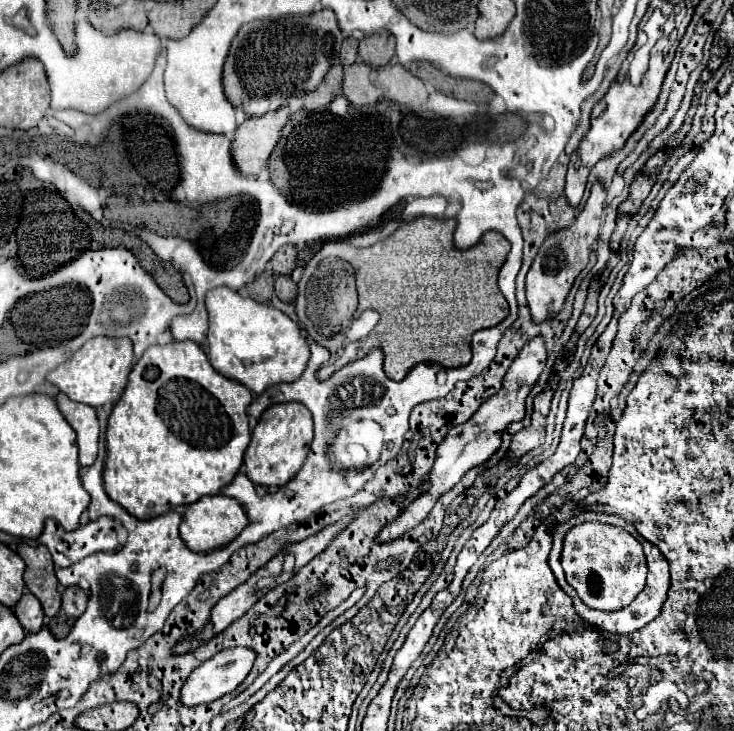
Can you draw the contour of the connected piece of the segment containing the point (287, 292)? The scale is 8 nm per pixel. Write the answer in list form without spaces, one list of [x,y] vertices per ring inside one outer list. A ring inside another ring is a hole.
[[[281,275],[275,281],[275,295],[285,301],[285,303],[293,303],[297,297],[297,285],[291,281],[289,275]]]

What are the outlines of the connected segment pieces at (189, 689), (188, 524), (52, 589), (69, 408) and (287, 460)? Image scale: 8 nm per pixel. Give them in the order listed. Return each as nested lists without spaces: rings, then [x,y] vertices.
[[[233,647],[233,649],[223,649],[219,651],[215,657],[207,659],[205,663],[201,663],[187,679],[185,687],[181,689],[181,699],[187,707],[195,707],[201,703],[211,703],[231,691],[235,691],[245,677],[249,675],[249,671],[253,669],[253,663],[257,659],[257,653],[249,647]]]
[[[211,495],[211,497],[201,497],[197,503],[189,505],[183,521],[181,521],[181,539],[185,541],[185,545],[195,551],[195,553],[207,553],[211,549],[219,549],[225,547],[227,543],[231,543],[245,527],[247,527],[249,519],[241,507],[241,503],[237,503],[231,497],[225,495]]]
[[[29,543],[17,545],[19,557],[25,561],[25,585],[41,601],[45,615],[51,619],[61,609],[61,591],[55,577],[53,559],[45,545],[31,547]]]
[[[59,393],[55,397],[57,407],[61,415],[67,419],[67,423],[77,433],[77,445],[79,445],[79,463],[81,467],[89,467],[97,459],[99,449],[99,421],[95,415],[95,409],[89,405],[73,403],[67,395]]]
[[[281,403],[277,407],[269,407],[269,411],[261,415],[257,427],[253,429],[251,443],[245,451],[247,477],[257,485],[283,487],[305,463],[311,439],[313,439],[313,419],[309,411],[305,411],[305,407],[297,403]]]

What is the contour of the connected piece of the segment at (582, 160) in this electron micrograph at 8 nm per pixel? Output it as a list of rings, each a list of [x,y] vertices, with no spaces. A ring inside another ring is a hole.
[[[661,59],[661,67],[649,67],[647,75],[643,77],[643,83],[639,87],[631,85],[631,81],[615,81],[607,95],[593,107],[591,111],[591,129],[587,131],[585,139],[581,141],[579,149],[571,155],[571,161],[569,161],[569,171],[567,171],[567,185],[565,185],[565,195],[567,195],[567,201],[571,205],[579,205],[581,197],[583,197],[583,191],[585,191],[585,181],[587,181],[587,175],[589,171],[593,169],[593,165],[617,151],[623,147],[623,143],[627,141],[627,137],[637,129],[637,125],[643,121],[645,113],[655,105],[657,101],[657,95],[661,91],[661,83],[665,79],[665,71],[669,67],[671,59]]]

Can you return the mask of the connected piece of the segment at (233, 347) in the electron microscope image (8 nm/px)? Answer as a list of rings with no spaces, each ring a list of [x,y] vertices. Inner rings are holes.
[[[215,287],[207,293],[209,311],[209,361],[217,373],[227,379],[237,379],[255,395],[261,395],[269,385],[291,383],[301,377],[309,361],[309,345],[301,329],[285,313],[271,305],[241,297],[229,287]]]

